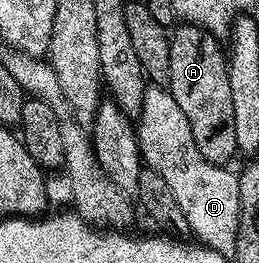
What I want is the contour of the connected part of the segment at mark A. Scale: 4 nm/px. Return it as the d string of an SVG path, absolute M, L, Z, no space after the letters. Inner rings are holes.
M181 23L170 36L170 74L166 87L182 114L186 114L186 122L190 122L198 154L211 164L231 165L231 160L238 156L238 137L234 134L228 57L221 41L204 28Z

